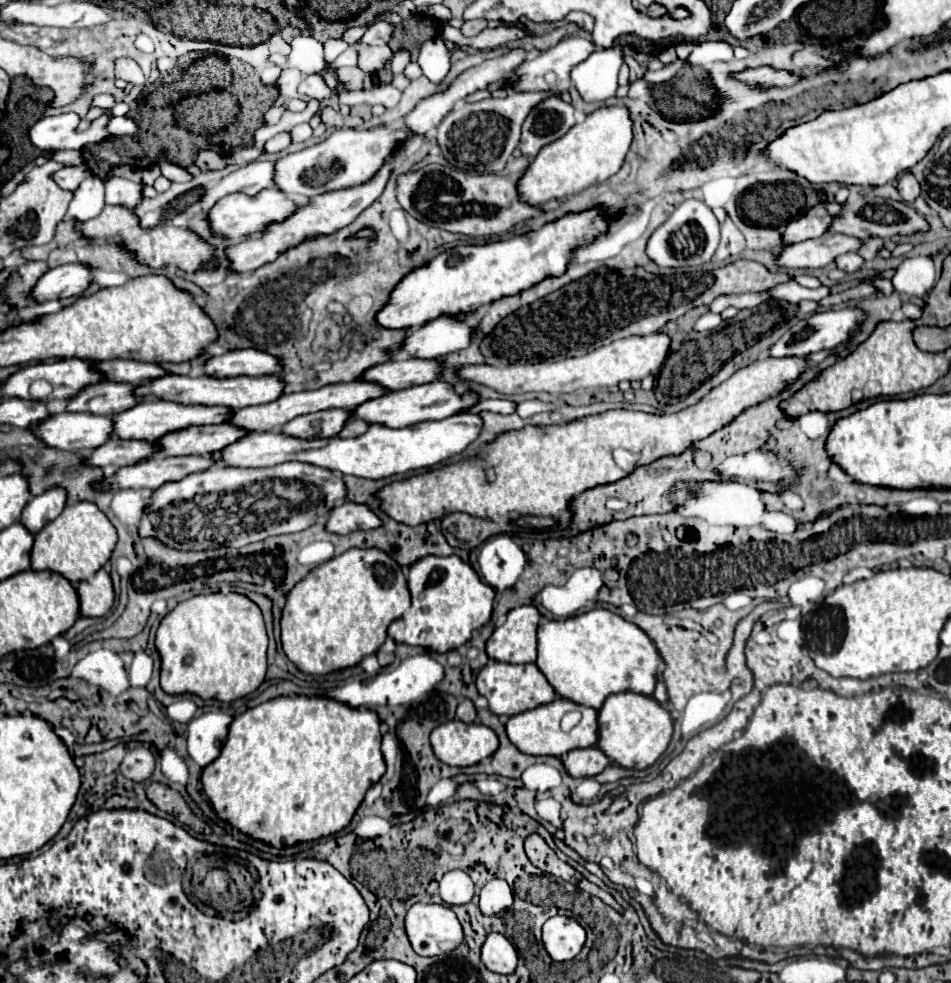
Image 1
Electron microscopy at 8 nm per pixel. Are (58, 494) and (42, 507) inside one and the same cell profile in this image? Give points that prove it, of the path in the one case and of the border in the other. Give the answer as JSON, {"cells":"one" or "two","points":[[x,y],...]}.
{"cells":"one","points":[[42,505]]}

